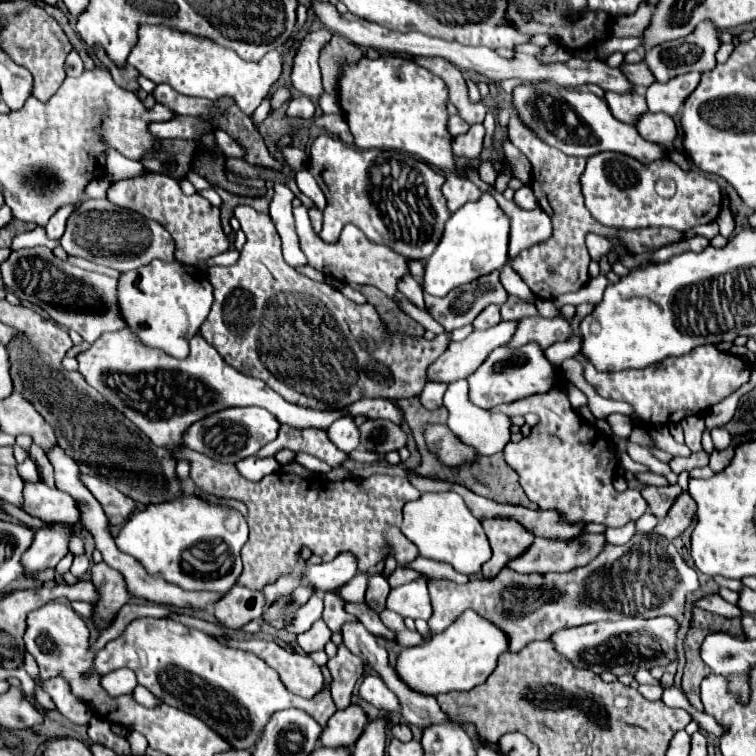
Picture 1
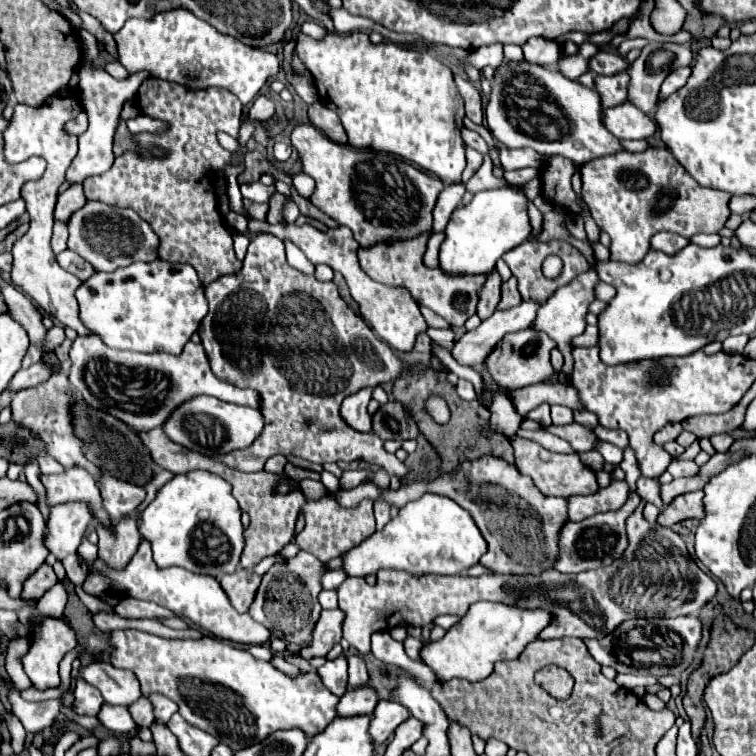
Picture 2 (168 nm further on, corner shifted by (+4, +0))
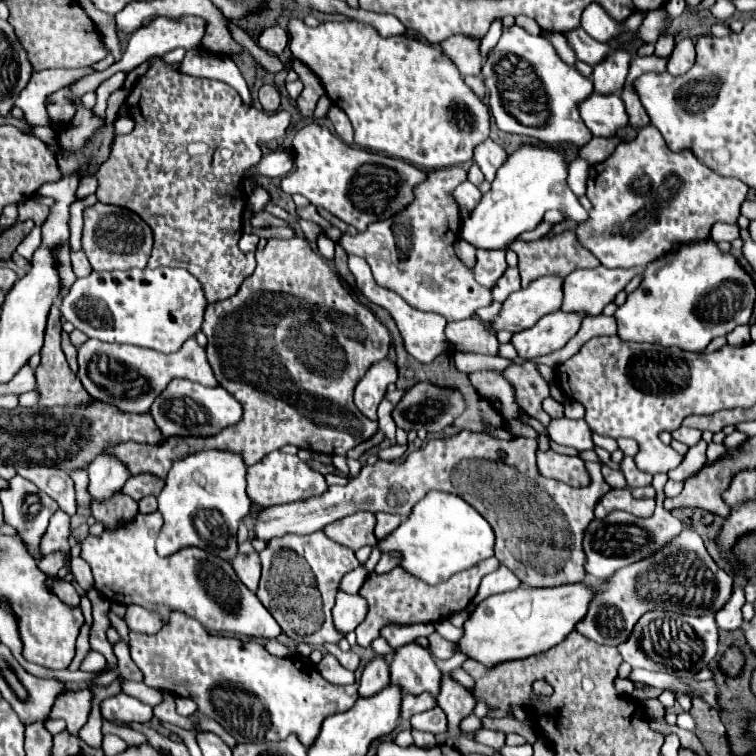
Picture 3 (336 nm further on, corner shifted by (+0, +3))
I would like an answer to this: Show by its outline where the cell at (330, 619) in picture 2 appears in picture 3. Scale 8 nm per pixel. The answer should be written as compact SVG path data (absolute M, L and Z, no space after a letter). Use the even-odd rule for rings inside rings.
M338 591L336 595L336 605L332 609L332 617L334 617L334 625L340 633L350 633L354 631L366 617L368 605L366 599L358 593L342 593Z

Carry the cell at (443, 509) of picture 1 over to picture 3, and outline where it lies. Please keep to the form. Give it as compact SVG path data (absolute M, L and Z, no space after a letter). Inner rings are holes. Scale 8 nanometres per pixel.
M430 491L418 501L408 515L408 519L394 529L384 541L378 543L380 551L402 551L402 567L414 577L426 581L428 585L438 585L450 579L454 573L470 569L482 559L494 555L494 531L490 523L462 497Z

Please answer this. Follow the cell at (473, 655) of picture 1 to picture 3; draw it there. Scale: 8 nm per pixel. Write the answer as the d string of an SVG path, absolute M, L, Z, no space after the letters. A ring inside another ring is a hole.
M570 583L552 589L532 589L522 585L516 591L490 595L464 623L466 633L458 643L458 651L486 667L544 653L576 631L578 621L588 613L594 593L596 591L586 583Z

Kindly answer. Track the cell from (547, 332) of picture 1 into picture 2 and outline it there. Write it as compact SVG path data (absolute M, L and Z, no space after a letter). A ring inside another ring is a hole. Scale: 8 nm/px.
M588 270L584 274L578 276L578 288L574 290L574 280L568 284L568 286L562 286L558 288L558 292L554 292L554 296L544 304L540 306L538 310L538 316L534 320L534 324L530 328L534 330L540 330L540 332L546 332L554 342L556 342L556 348L562 352L564 358L564 364L560 373L560 380L564 384L571 384L571 375L573 370L574 359L572 356L572 340L576 336L580 336L586 328L586 320L584 316L588 314L588 304L594 300L594 286L598 282L598 274L594 270Z

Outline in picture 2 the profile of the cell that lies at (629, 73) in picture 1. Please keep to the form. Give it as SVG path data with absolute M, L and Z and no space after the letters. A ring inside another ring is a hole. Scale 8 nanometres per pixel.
M602 48L592 60L590 60L590 70L602 76L614 76L614 72L626 72L630 68L628 60L622 58L618 52Z

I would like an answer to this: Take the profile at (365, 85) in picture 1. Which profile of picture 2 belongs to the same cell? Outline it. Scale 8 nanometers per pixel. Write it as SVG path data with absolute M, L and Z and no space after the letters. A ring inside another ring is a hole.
M304 34L298 36L298 44L296 44L296 50L298 50L298 56L300 60L304 62L304 66L310 70L310 74L314 76L314 84L318 88L318 96L320 96L320 102L326 106L332 106L336 108L342 124L344 124L344 130L348 134L348 144L356 150L376 150L376 152L390 152L390 154L398 154L410 162L414 162L416 166L420 166L422 170L426 172L432 172L436 174L446 186L450 184L462 184L462 170L466 168L466 158L464 158L464 142L460 138L460 128L462 128L462 116L464 116L464 102L458 94L458 88L454 84L454 78L452 78L452 72L446 64L438 62L436 60L436 54L428 52L428 50L420 50L420 48L402 48L398 44L392 44L392 42L380 42L380 44L370 44L368 40L368 34L326 34L324 40L314 40L314 38L308 38Z

